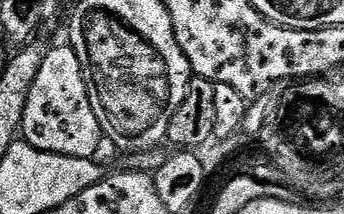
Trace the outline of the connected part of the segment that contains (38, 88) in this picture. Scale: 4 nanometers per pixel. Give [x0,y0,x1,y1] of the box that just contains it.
[21,47,101,158]

